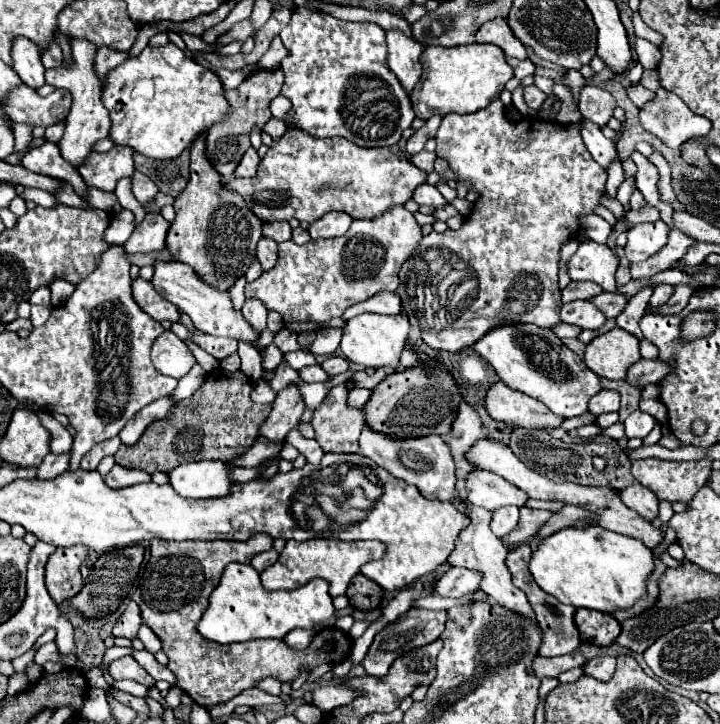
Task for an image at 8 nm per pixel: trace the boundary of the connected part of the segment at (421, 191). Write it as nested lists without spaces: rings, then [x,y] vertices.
[[[419,185],[415,191],[413,191],[413,201],[417,201],[419,205],[435,205],[437,209],[441,209],[447,201],[445,197],[439,193],[439,189],[435,185]]]

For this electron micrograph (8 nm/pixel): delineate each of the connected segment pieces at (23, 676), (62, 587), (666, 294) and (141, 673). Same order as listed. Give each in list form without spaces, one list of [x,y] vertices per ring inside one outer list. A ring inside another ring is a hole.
[[[21,671],[21,673],[15,673],[13,677],[9,677],[9,689],[7,689],[7,693],[9,693],[9,695],[17,695],[17,693],[21,693],[25,687],[27,687],[27,673]]]
[[[85,545],[57,547],[49,557],[45,565],[45,583],[57,605],[63,605],[81,591],[83,579],[79,569],[87,557],[89,549]]]
[[[659,285],[659,287],[653,291],[653,297],[651,297],[651,301],[649,301],[647,309],[655,311],[657,307],[665,305],[665,303],[667,303],[667,299],[671,297],[671,293],[673,293],[673,287],[671,287],[671,285]]]
[[[125,655],[117,661],[113,661],[109,667],[109,675],[113,679],[133,679],[133,681],[143,683],[147,687],[151,687],[155,683],[155,679],[131,655]]]

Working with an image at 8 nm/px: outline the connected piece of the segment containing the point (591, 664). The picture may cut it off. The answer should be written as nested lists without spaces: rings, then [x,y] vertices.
[[[603,655],[603,657],[595,657],[591,661],[585,663],[583,671],[595,679],[601,679],[601,681],[609,681],[615,673],[615,657],[609,657],[609,655]]]

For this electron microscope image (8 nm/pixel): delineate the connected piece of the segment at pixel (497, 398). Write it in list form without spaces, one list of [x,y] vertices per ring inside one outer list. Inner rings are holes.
[[[503,381],[489,387],[483,405],[493,419],[509,421],[527,429],[559,427],[563,421],[563,417],[555,417],[541,401],[521,391],[513,391]]]

